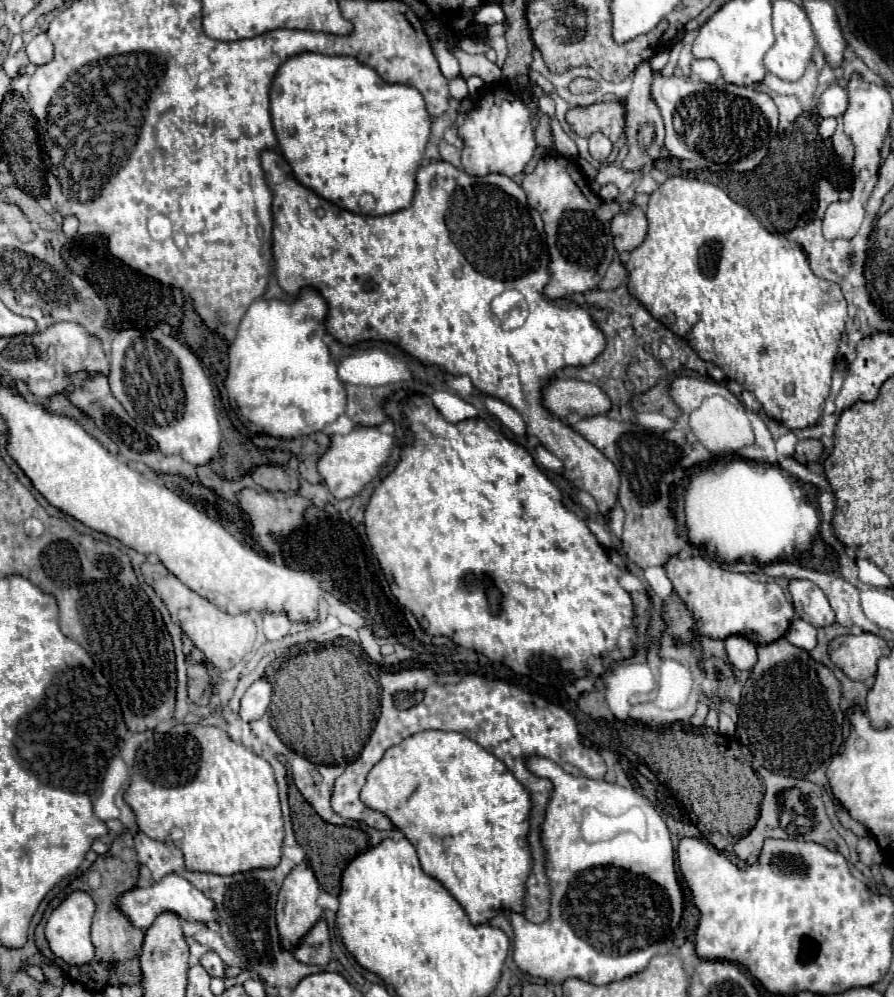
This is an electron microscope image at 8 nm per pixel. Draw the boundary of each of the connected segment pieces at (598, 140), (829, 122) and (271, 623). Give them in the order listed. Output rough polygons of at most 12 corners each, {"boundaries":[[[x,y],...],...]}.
{"boundaries":[[[601,134],[589,138],[589,154],[607,160],[611,142]],[[825,118],[819,124],[823,140],[833,136],[837,128],[835,118]],[[263,614],[269,640],[289,634],[291,620],[285,614]]]}

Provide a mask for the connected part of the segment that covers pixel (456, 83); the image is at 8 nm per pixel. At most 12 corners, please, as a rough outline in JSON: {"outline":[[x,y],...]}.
{"outline":[[463,78],[449,80],[449,92],[455,100],[469,96]]}

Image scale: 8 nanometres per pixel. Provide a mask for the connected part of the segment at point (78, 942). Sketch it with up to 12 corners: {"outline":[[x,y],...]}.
{"outline":[[73,890],[51,912],[45,937],[70,965],[94,957],[95,902]]}

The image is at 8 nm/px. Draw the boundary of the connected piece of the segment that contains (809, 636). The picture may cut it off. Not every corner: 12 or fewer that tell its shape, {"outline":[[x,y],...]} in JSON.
{"outline":[[795,618],[785,638],[803,650],[813,650],[817,630]]}

